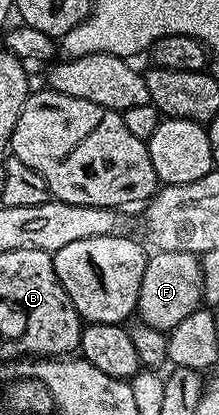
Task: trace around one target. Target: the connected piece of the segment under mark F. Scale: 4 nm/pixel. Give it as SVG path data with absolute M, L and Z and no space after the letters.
M155 251L145 265L145 277L141 277L141 293L137 315L142 322L158 331L168 333L181 325L189 313L200 310L203 303L203 264L193 253Z

